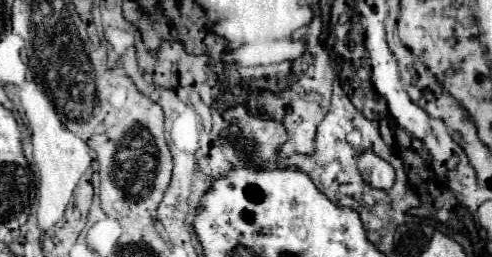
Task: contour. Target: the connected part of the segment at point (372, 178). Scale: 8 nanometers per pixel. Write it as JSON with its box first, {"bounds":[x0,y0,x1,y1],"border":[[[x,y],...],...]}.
{"bounds":[357,151,395,189],"border":[[[363,151],[359,155],[359,163],[357,163],[363,179],[377,189],[389,189],[393,187],[395,181],[395,169],[391,163],[383,161],[379,155],[371,153],[371,151]]]}

